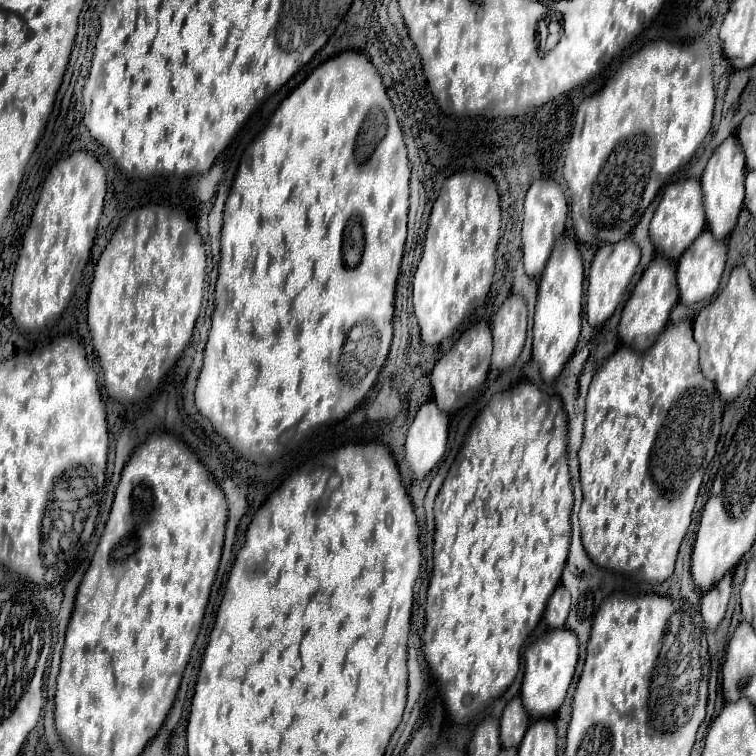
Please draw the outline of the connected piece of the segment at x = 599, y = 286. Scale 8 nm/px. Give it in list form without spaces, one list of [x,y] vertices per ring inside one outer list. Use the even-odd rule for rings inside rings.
[[[625,237],[617,243],[605,243],[593,263],[591,263],[591,271],[589,271],[589,285],[587,285],[587,321],[589,325],[603,325],[615,311],[615,307],[619,305],[635,269],[639,263],[639,247],[635,245],[633,237]]]

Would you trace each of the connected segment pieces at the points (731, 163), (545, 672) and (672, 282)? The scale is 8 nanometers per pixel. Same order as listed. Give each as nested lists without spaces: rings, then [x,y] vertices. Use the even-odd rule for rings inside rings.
[[[731,135],[713,151],[713,155],[701,175],[707,227],[709,227],[709,231],[713,231],[715,239],[725,239],[737,223],[737,215],[743,209],[743,193],[745,193],[743,179],[745,179],[745,155],[743,155],[737,139]]]
[[[565,627],[549,629],[533,645],[525,649],[525,675],[521,685],[521,701],[531,717],[551,717],[561,707],[579,659],[577,635]]]
[[[657,255],[649,267],[643,271],[639,283],[631,291],[631,297],[627,299],[621,321],[619,321],[619,337],[625,345],[643,351],[653,345],[657,335],[663,331],[663,327],[669,321],[671,307],[679,301],[677,291],[677,279],[675,279],[675,263],[671,259],[665,259],[665,255]]]

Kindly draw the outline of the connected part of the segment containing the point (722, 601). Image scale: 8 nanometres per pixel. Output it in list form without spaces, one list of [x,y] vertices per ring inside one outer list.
[[[725,573],[723,579],[703,595],[701,615],[709,629],[715,629],[721,623],[721,619],[727,611],[729,595],[731,595],[731,573]]]

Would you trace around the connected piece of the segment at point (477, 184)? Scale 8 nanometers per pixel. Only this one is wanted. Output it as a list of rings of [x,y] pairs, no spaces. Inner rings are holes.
[[[459,170],[441,187],[437,201],[429,215],[429,227],[423,243],[423,257],[413,279],[413,311],[421,327],[421,339],[425,345],[439,345],[451,337],[461,321],[485,301],[493,273],[495,273],[495,251],[501,229],[501,209],[497,183],[487,171]]]

